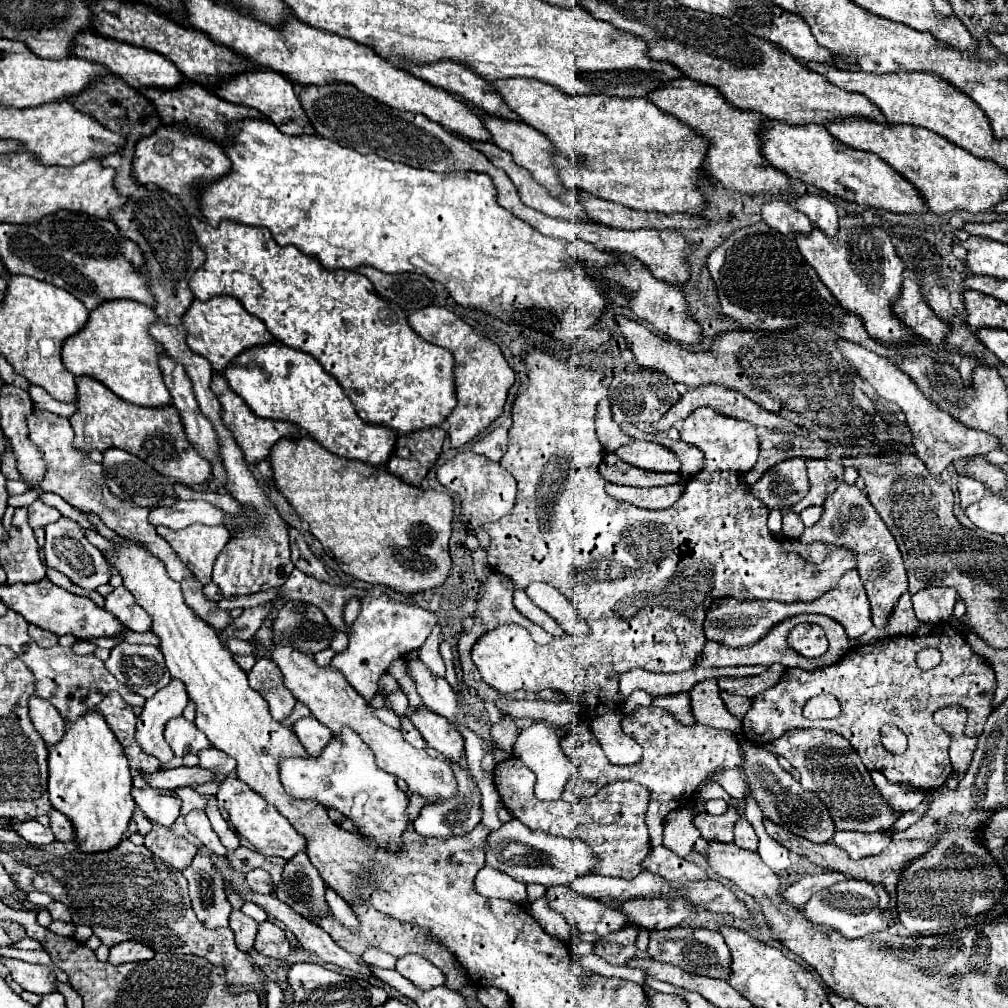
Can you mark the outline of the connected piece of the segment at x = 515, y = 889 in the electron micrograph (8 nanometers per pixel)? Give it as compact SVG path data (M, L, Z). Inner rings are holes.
M487 865L475 876L474 887L481 896L487 898L503 898L517 904L528 900L525 884Z

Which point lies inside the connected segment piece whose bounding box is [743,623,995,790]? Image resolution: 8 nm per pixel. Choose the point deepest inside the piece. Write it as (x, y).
(878, 683)

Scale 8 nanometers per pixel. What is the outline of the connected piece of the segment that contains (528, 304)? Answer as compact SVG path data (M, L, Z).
M245 120L243 124L235 124L235 128L231 128L231 132L235 132L235 140L231 140L231 144L223 144L223 150L227 152L227 158L231 160L231 172L227 176L223 176L223 180L215 180L215 184L207 184L207 188L203 188L203 192L199 192L197 200L199 200L199 208L205 216L205 220L211 226L219 226L221 220L231 220L237 224L245 224L245 226L265 226L271 230L271 236L275 242L279 242L281 246L293 244L297 246L303 254L307 256L317 256L317 260L329 268L329 270L337 270L337 268L345 268L345 270L353 270L357 266L373 266L379 268L383 272L417 272L417 274L425 274L431 280L441 282L453 296L453 300L465 308L479 308L489 312L491 316L497 316L503 322L515 322L515 324L523 324L541 332L551 334L555 340L563 340L567 346L573 346L575 350L583 352L583 350L595 350L601 344L607 344L611 338L609 330L601 330L595 326L599 314L605 310L607 304L607 294L605 290L615 290L619 294L627 294L621 288L617 288L615 284L603 284L601 280L595 280L587 274L585 268L571 268L565 260L569 256L579 256L585 266L593 266L593 268L603 268L611 262L615 262L615 258L603 250L597 250L591 244L585 242L565 242L565 240L557 240L557 238L549 238L543 236L541 232L533 230L527 222L515 218L509 210L501 208L497 204L497 192L495 186L491 182L491 178L487 174L477 174L477 172L453 172L453 174L435 174L431 170L419 170L419 168L411 168L407 164L401 162L391 162L385 160L377 154L359 154L357 150L351 148L343 148L337 142L331 142L327 138L319 138L317 134L311 136L287 136L283 132L279 132L279 128L275 128L275 124L271 124L269 120Z

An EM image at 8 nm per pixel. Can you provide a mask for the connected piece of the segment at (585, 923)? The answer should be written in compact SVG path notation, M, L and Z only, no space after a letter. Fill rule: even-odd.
M569 886L547 888L547 904L551 910L561 914L569 926L581 932L591 932L595 936L607 936L609 932L621 930L625 926L625 916L617 910L605 908L589 896L577 894Z

